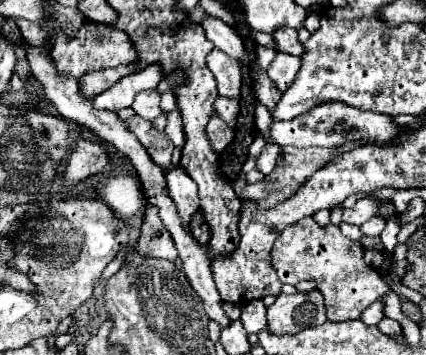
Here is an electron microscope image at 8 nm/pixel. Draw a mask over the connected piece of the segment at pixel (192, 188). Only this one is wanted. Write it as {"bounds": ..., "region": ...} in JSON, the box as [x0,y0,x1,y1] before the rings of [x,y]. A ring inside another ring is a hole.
{"bounds":[167,167,199,229],"region":[[[181,167],[173,169],[167,175],[167,195],[177,207],[183,229],[189,229],[191,215],[199,211],[199,197],[197,197],[197,185],[193,183],[193,179],[189,179],[189,175],[185,175],[185,171],[181,171]]]}

